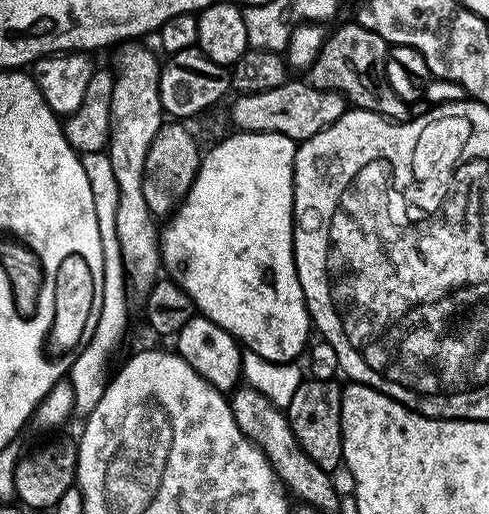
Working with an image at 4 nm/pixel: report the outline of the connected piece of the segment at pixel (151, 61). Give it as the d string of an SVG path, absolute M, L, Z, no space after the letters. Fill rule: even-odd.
M124 43L115 50L116 69L112 79L106 146L110 167L114 167L114 180L118 182L118 247L122 247L129 294L136 299L143 299L162 273L161 230L142 195L142 171L146 167L146 151L150 151L154 135L158 135L166 121L160 98L161 58L156 58L146 46L140 44L144 43Z

